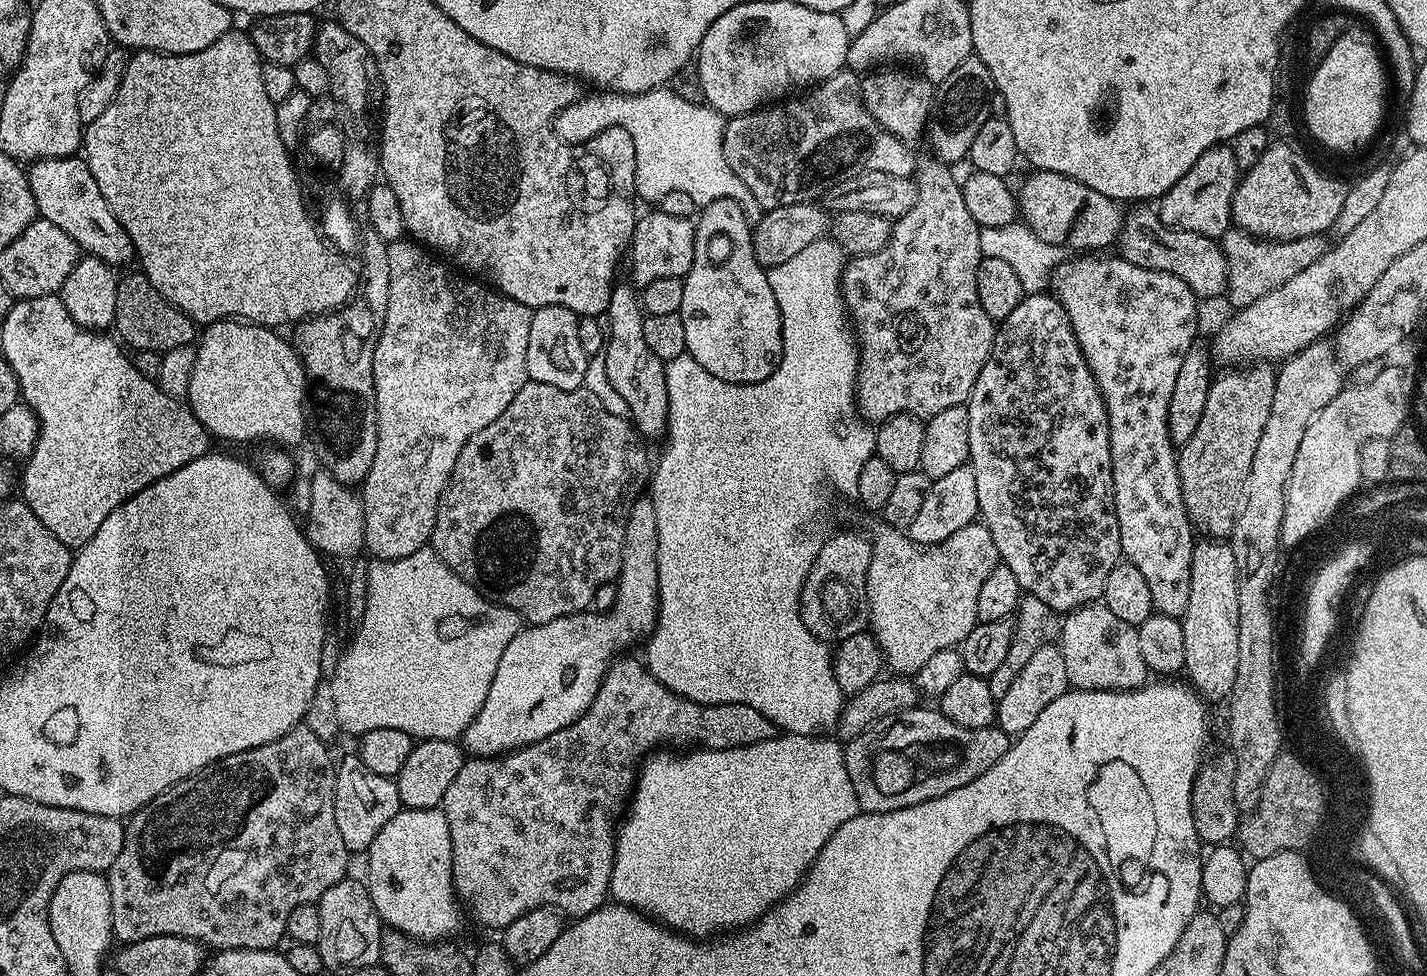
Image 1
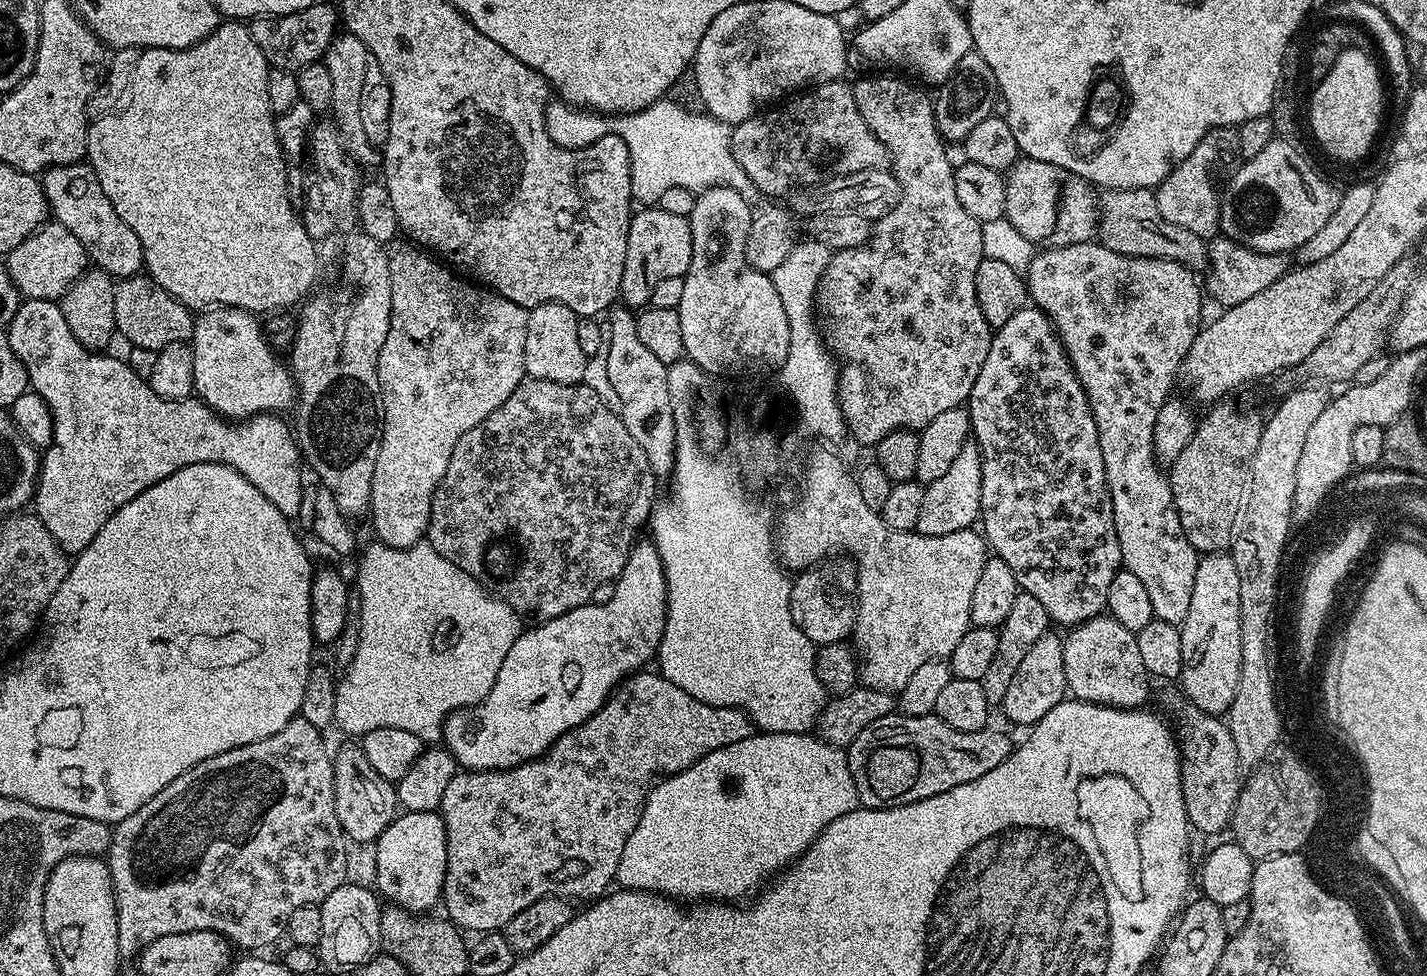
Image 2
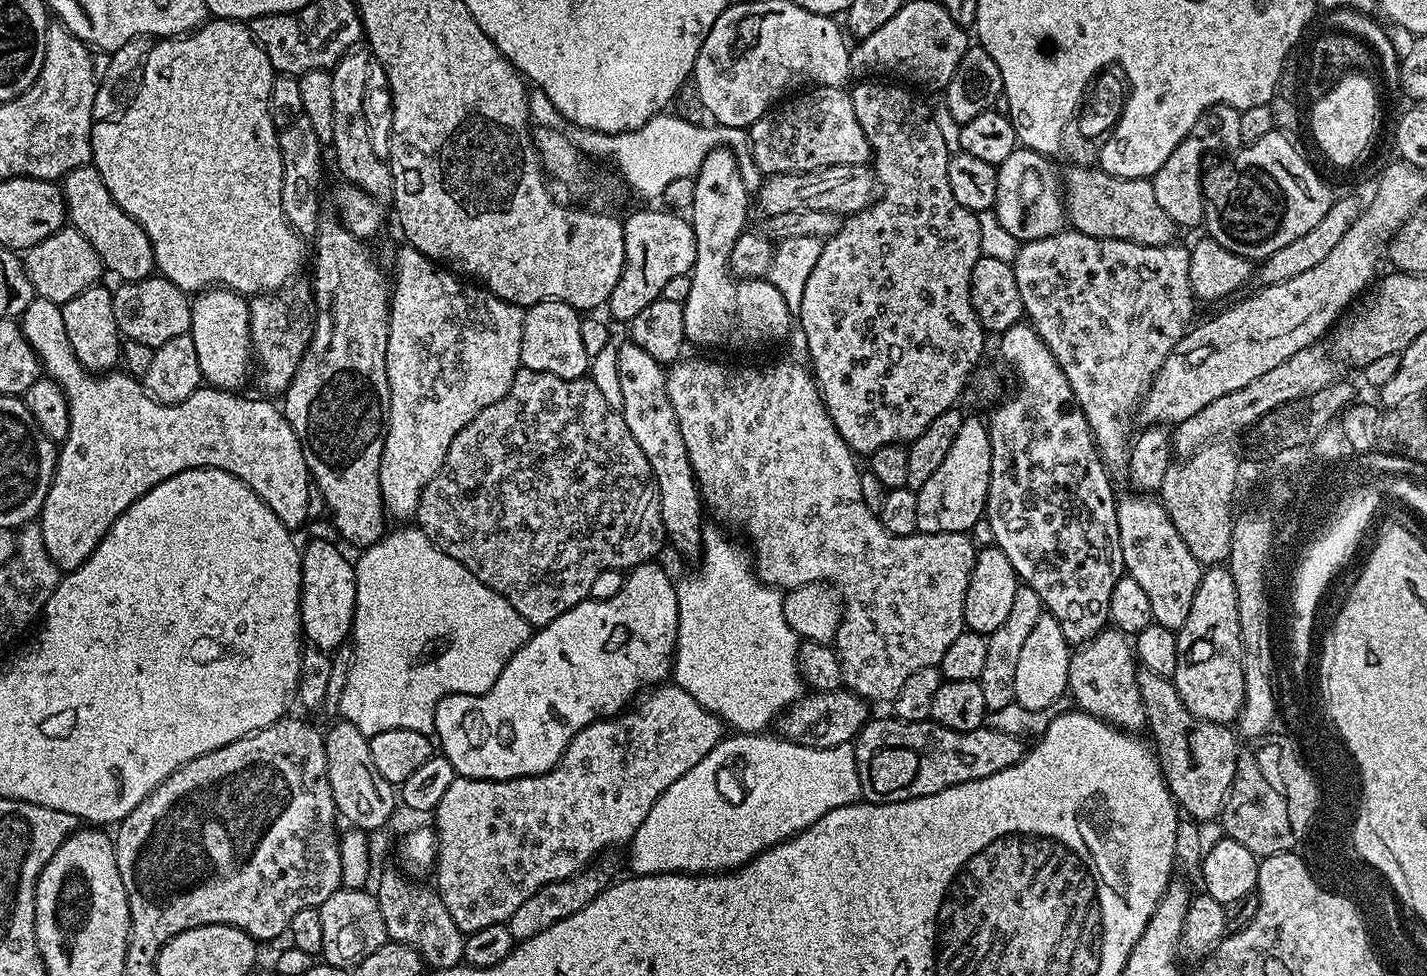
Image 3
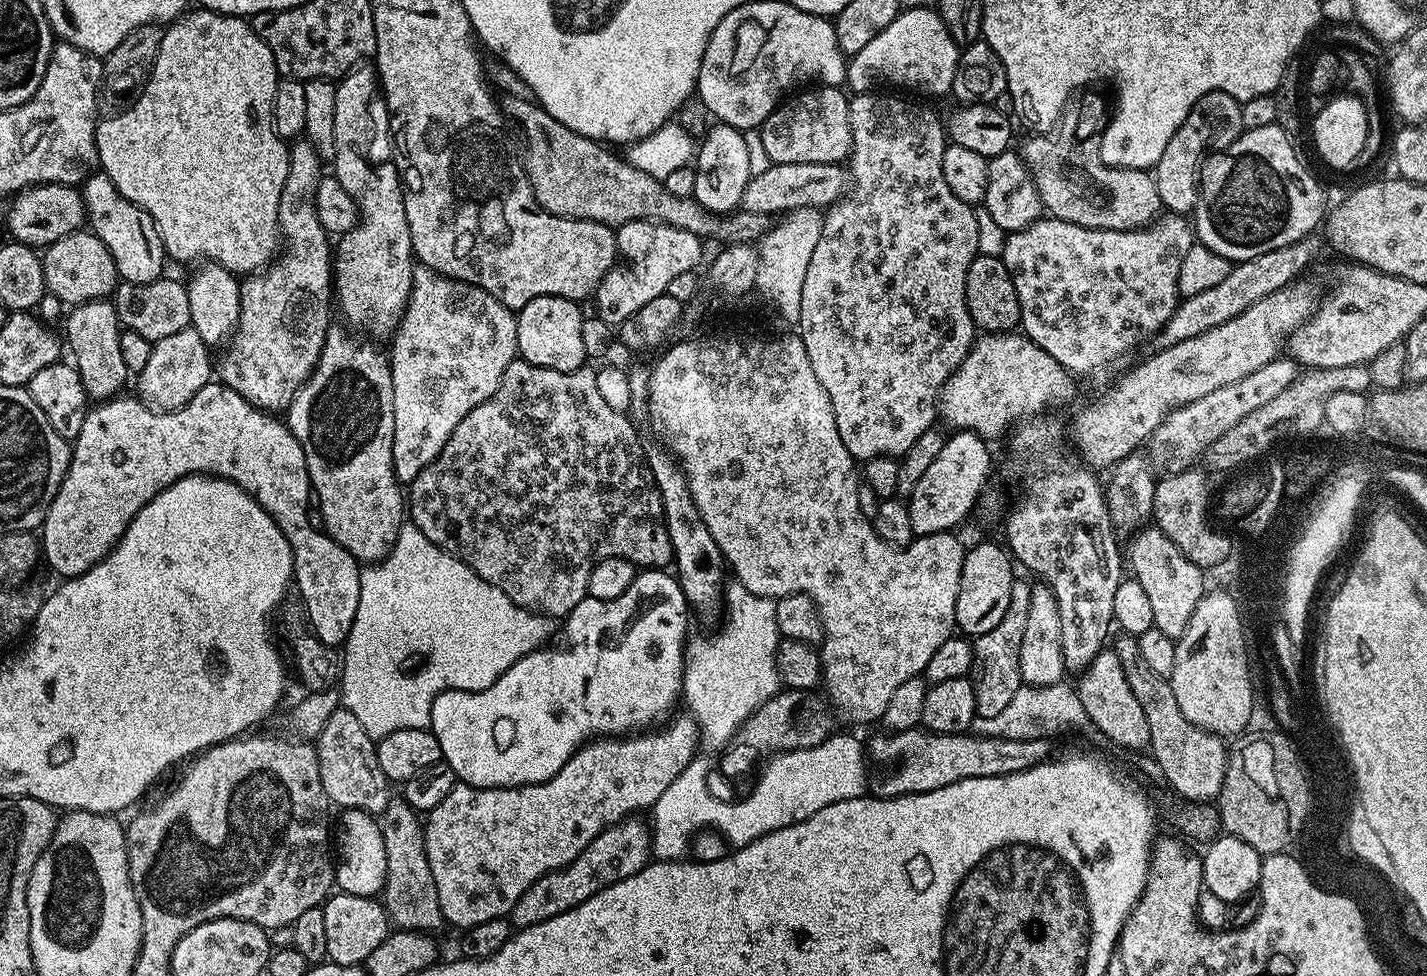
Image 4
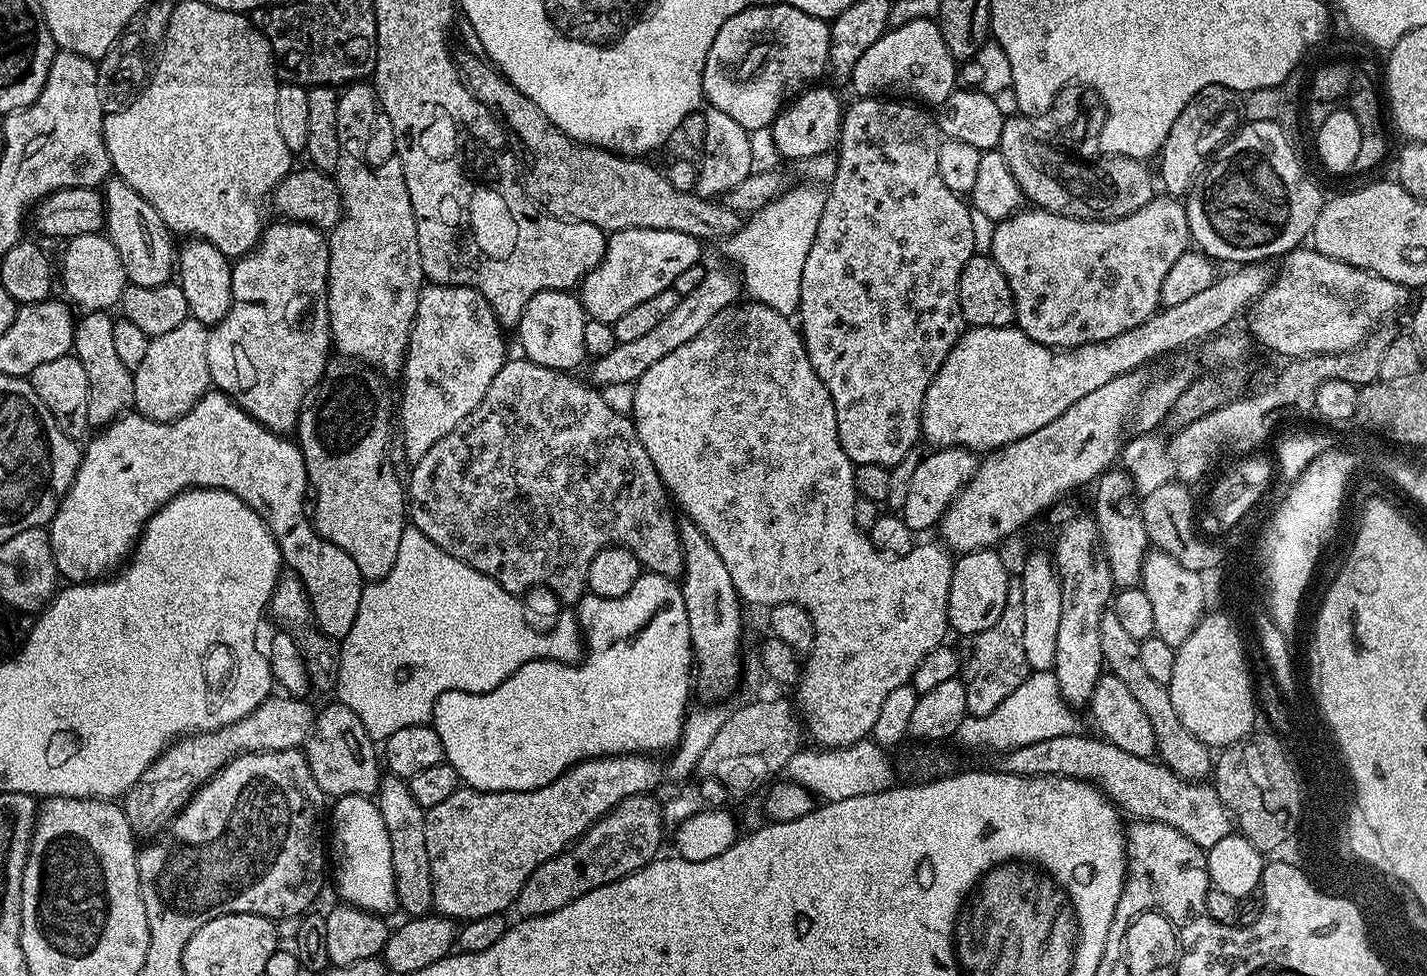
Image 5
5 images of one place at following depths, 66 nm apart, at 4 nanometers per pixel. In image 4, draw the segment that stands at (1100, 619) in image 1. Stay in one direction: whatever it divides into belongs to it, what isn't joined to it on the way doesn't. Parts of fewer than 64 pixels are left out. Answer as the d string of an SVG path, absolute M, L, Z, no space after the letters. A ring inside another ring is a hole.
M1105 650L1097 654L1090 666L1079 673L1078 680L1080 684L1075 685L1076 693L1082 698L1082 706L1086 714L1090 714L1090 722L1101 737L1104 735L1120 748L1148 748L1150 726L1146 714L1142 714L1142 706L1138 706L1138 698L1130 694L1126 673L1122 670L1122 662L1118 662L1116 651Z

